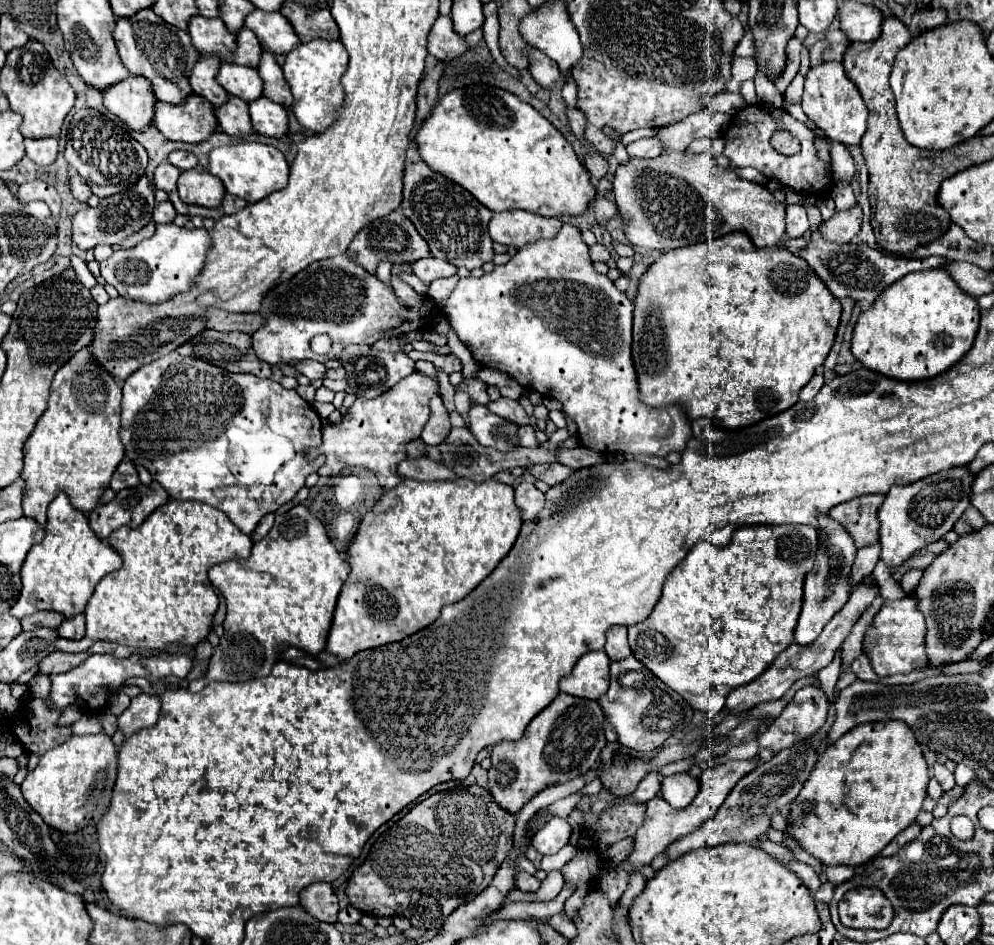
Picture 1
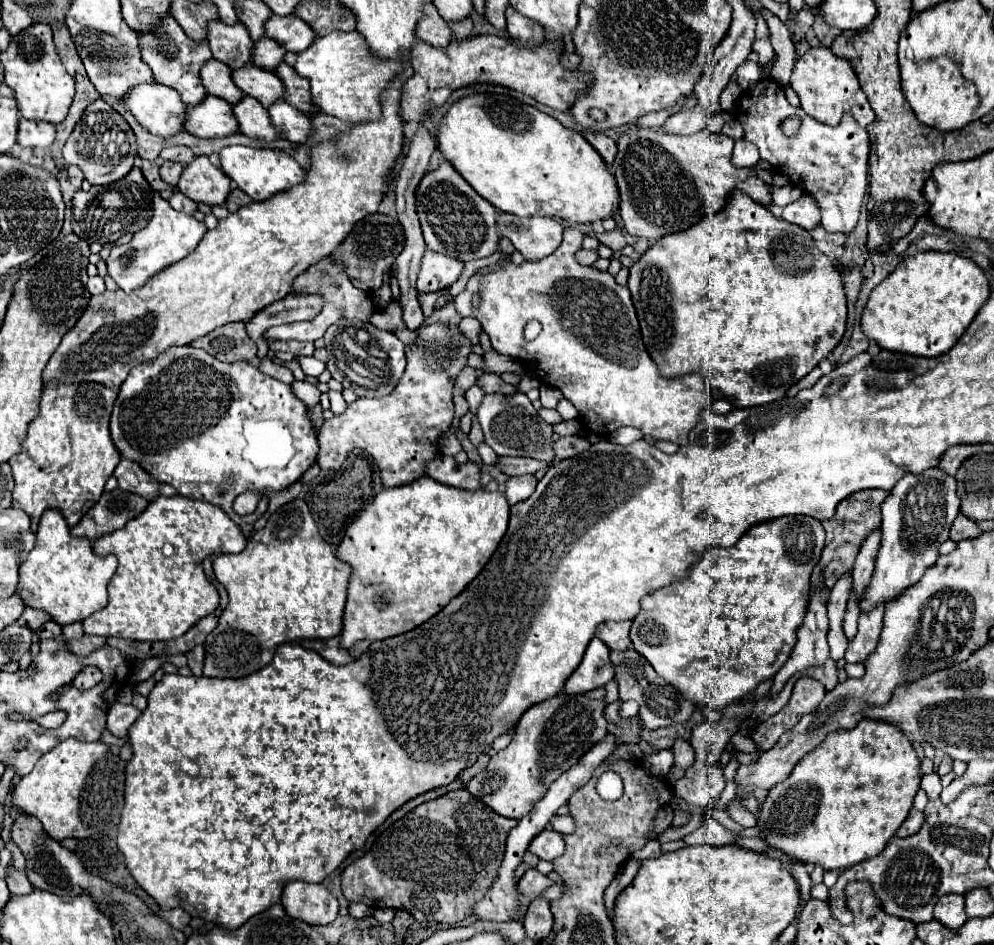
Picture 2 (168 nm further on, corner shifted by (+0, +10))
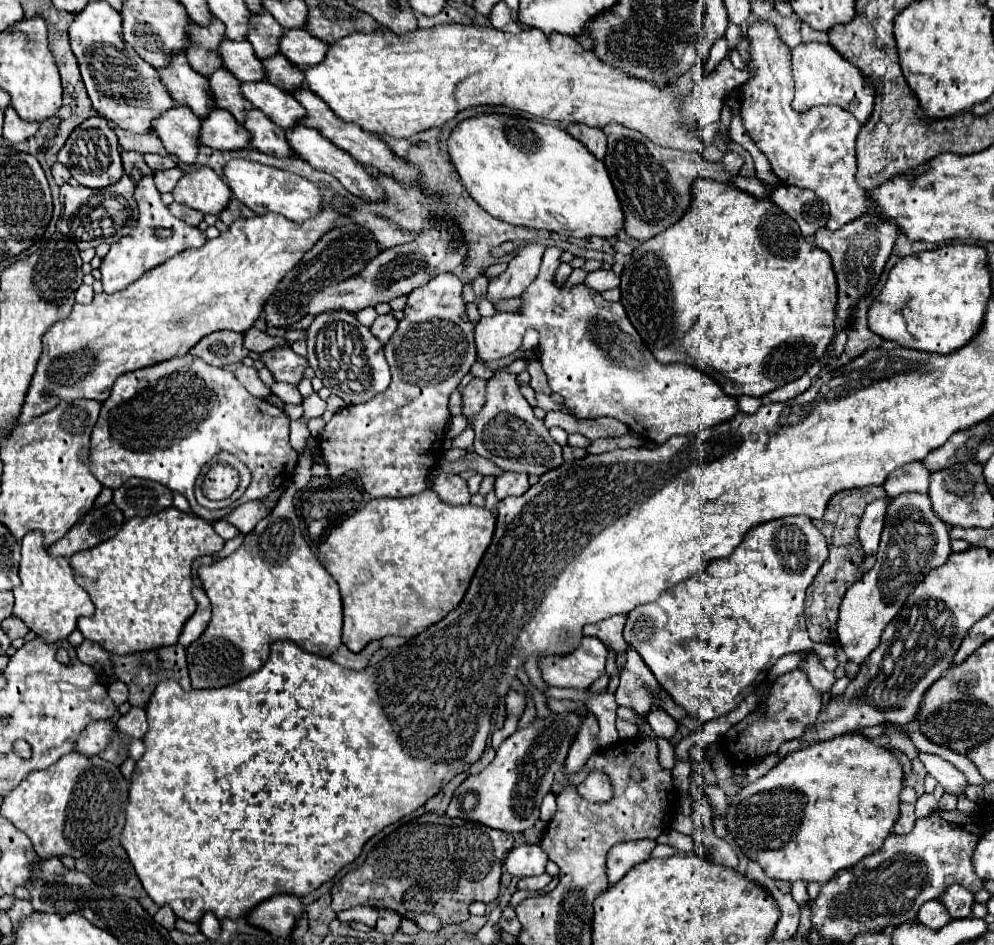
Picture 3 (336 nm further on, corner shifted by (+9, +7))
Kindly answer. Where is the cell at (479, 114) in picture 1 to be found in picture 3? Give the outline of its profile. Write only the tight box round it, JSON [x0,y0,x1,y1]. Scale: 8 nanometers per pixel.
[449,114,623,238]

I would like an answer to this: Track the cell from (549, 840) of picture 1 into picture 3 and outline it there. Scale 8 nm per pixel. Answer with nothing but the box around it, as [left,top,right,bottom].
[505,844,547,878]

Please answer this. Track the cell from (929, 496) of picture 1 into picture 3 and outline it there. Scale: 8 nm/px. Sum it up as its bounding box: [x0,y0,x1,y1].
[839,494,951,664]

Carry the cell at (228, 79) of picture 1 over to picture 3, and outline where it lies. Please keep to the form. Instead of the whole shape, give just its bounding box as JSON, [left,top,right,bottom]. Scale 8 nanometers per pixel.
[241,82,305,128]

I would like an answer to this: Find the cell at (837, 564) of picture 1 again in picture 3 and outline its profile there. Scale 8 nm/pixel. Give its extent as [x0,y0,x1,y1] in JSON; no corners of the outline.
[801,650,835,692]

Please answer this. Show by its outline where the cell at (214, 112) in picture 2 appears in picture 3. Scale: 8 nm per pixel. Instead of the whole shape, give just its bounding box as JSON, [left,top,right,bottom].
[201,108,251,150]

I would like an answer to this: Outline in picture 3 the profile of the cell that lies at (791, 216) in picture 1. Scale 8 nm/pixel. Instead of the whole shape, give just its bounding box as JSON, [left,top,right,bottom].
[771,184,829,236]

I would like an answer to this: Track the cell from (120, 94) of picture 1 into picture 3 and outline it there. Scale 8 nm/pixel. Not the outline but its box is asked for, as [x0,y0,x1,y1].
[155,106,201,164]

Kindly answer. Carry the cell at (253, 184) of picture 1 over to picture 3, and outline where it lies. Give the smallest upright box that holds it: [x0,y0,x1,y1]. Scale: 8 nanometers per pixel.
[223,158,323,226]

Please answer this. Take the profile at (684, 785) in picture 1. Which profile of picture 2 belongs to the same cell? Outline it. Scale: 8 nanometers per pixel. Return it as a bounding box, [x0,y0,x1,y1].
[672,739,696,771]

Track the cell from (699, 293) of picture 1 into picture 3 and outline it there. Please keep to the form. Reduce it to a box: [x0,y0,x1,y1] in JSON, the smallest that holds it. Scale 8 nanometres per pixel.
[621,178,837,398]

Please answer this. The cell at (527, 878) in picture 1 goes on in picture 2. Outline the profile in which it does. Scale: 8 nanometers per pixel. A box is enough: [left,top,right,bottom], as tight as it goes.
[518,869,552,905]

